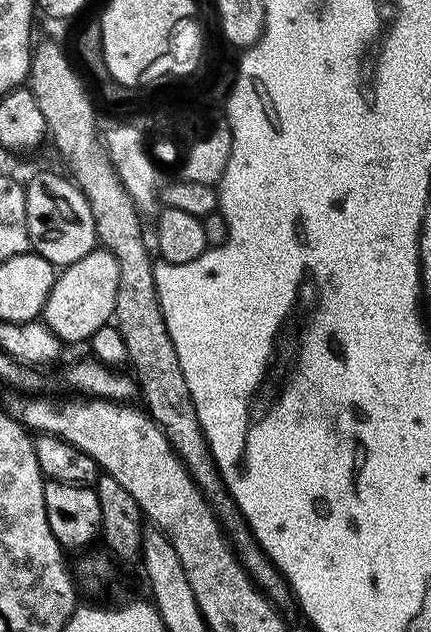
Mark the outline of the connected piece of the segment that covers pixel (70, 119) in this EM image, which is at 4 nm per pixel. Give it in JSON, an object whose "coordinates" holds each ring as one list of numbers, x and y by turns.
{"coordinates":[[53,42,36,43,27,86,33,91,35,104,39,104,39,112,43,112,45,128,51,135,51,142,53,138,62,160,69,165,68,173,72,181,76,182,89,202,98,243,104,249,110,250,119,264,119,288,115,292,112,321,125,345,128,365,133,365,132,373,139,387,139,398,141,394,142,400,145,401,144,409,168,436,173,451,181,457,181,463,187,467,195,484,201,489,201,495,209,501,209,506,217,515,217,521,221,523,234,550,237,551,241,567,248,572,253,583,274,606,285,608,285,605,291,602,289,583,277,571,277,566,265,554,260,544,253,539,253,531,245,523,245,517,235,500,227,493,221,473,213,463,205,434,201,431,199,416,195,412,195,404,191,400,191,392,183,380,177,349,175,344,171,344,171,336,159,308,159,296,153,275,155,262,154,259,149,259,145,234,141,231,143,218,138,213,132,196,125,190,116,168,110,162,99,130,97,134,97,114,93,111,93,102,89,99,80,76,73,71,68,56]]}

